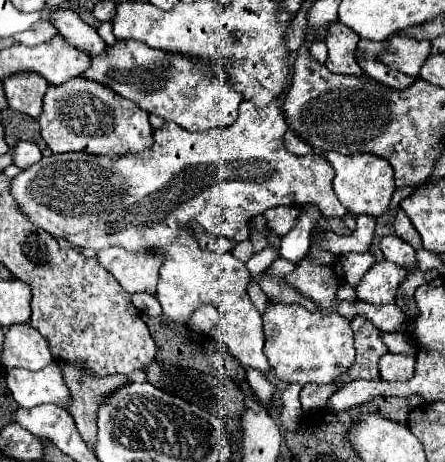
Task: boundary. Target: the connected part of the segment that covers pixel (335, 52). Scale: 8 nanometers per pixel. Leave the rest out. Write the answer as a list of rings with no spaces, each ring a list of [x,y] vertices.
[[[334,23],[326,35],[328,45],[328,59],[326,67],[332,73],[344,73],[344,75],[362,75],[360,65],[354,61],[354,54],[360,37],[354,31],[350,31],[342,23]]]

